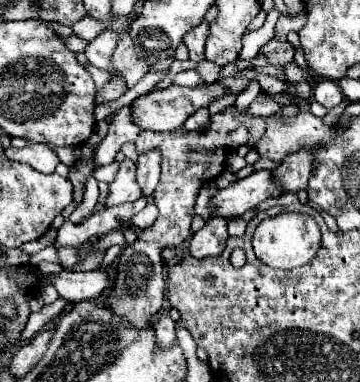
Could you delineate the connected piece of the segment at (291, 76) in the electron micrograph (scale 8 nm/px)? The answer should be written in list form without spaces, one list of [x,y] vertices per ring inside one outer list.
[[[287,63],[285,73],[287,73],[287,81],[309,81],[309,83],[313,83],[313,77],[309,75],[309,71],[299,69],[295,63]]]

